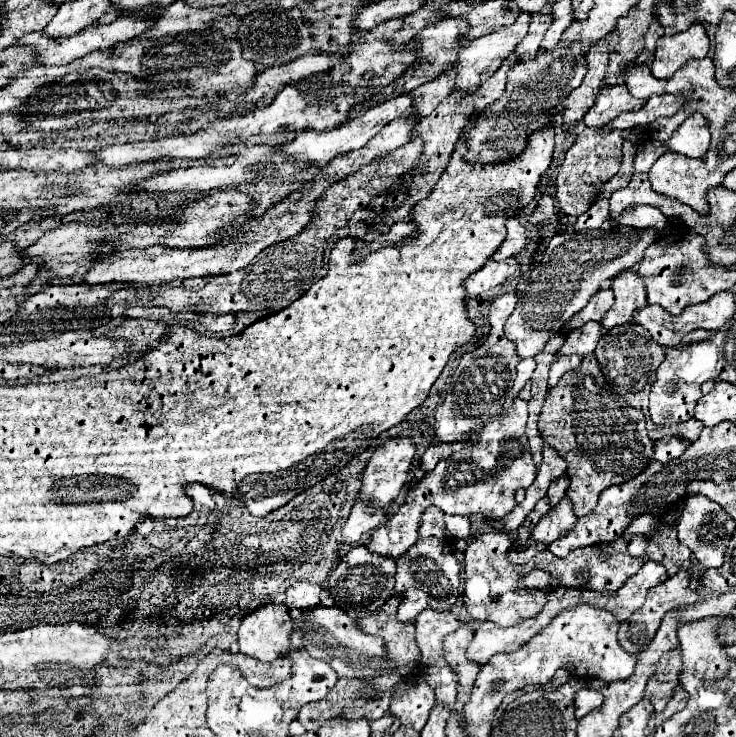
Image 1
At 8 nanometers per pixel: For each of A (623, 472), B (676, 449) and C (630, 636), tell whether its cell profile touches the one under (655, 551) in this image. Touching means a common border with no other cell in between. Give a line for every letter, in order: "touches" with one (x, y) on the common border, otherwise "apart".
A: apart
B: apart
C: touches (678, 569)

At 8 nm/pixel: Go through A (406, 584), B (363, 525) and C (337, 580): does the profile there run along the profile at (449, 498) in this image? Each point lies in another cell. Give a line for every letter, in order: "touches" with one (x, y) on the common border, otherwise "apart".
A: touches (418, 527)
B: touches (378, 526)
C: touches (379, 554)

